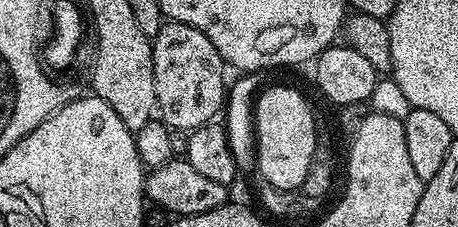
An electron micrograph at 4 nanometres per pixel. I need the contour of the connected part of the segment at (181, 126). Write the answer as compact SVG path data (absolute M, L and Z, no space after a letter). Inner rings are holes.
M163 22L160 33L152 39L152 77L156 81L156 111L169 128L192 132L223 110L228 79L222 76L224 64L216 45L192 29L192 25Z

